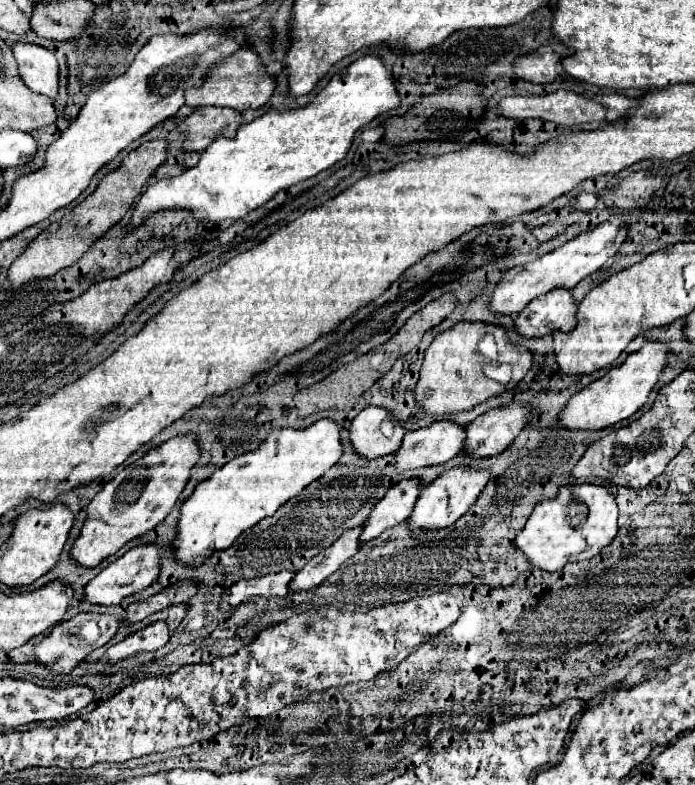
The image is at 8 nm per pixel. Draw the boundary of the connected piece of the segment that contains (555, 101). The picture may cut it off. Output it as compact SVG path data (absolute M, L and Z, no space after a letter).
M560 89L542 97L504 97L500 113L516 119L536 117L566 127L592 121L600 123L606 117L606 109L600 103L594 103L570 89Z

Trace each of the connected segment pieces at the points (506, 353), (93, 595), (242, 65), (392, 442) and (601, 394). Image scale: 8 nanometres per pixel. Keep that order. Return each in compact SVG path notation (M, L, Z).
M456 323L452 329L440 333L432 341L432 345L428 347L428 351L424 355L424 363L422 363L422 369L420 369L420 379L418 379L416 389L414 389L414 399L416 399L416 405L426 415L440 417L440 415L458 413L458 411L470 411L476 405L484 403L486 399L504 393L504 385L486 377L484 363L478 359L478 351L474 349L474 345L484 335L492 335L496 339L496 345L498 345L498 361L496 363L498 365L500 363L512 365L512 379L506 385L506 389L516 387L516 383L526 375L526 371L532 365L532 353L510 345L508 339L506 339L506 329L504 327L486 325L486 323Z
M156 545L132 547L118 561L110 563L106 569L102 569L100 575L96 575L84 587L86 601L92 605L120 605L120 601L126 599L128 595L134 595L134 593L146 589L158 575L158 553L160 553L160 549Z
M246 47L246 49L236 51L234 57L230 55L226 61L216 65L214 73L210 73L210 77L206 77L206 81L200 89L188 89L186 105L188 107L206 107L206 105L230 107L230 109L236 109L242 113L246 109L260 109L262 105L266 105L270 101L274 89L276 89L274 77L266 71L266 67L258 59L258 55Z
M380 407L362 409L350 425L350 443L360 457L378 459L394 453L404 437L402 423Z
M646 341L640 351L628 355L628 359L620 365L610 369L602 379L590 383L582 391L578 391L558 415L558 425L570 431L598 431L610 427L622 419L628 419L636 413L648 399L652 387L658 381L660 371L664 369L668 359L668 343L660 341Z

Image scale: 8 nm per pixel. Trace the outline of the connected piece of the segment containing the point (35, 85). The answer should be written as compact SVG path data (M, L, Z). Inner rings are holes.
M14 43L14 57L18 59L18 71L24 79L24 83L40 93L56 101L58 95L58 61L52 51L28 45L28 43Z

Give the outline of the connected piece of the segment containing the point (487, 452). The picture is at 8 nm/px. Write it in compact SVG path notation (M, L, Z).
M508 405L492 409L466 425L466 439L462 451L474 459L500 455L524 429L532 411L524 405Z

